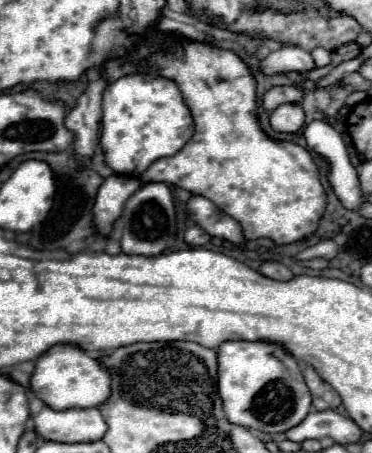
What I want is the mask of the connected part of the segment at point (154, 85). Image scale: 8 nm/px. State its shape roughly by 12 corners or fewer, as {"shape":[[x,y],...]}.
{"shape":[[124,75],[104,91],[106,165],[140,177],[194,123],[178,85]]}

